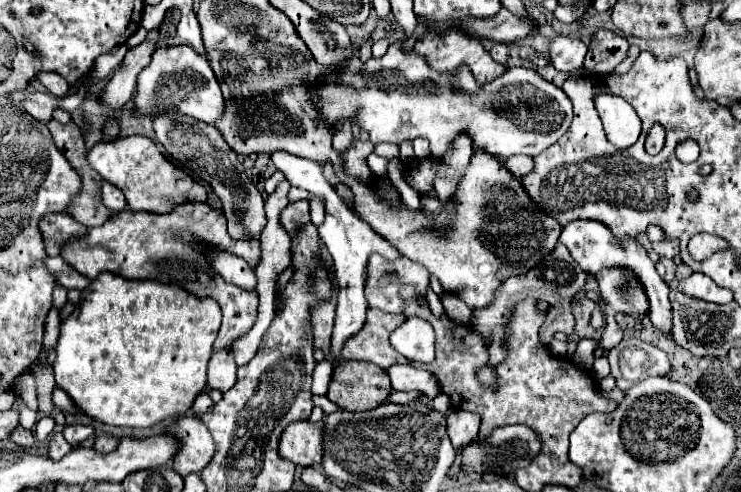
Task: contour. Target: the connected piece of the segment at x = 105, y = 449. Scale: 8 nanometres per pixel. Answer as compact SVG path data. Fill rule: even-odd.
M97 437L93 443L93 449L97 453L111 453L111 451L115 451L117 445L119 445L119 441L113 437Z

